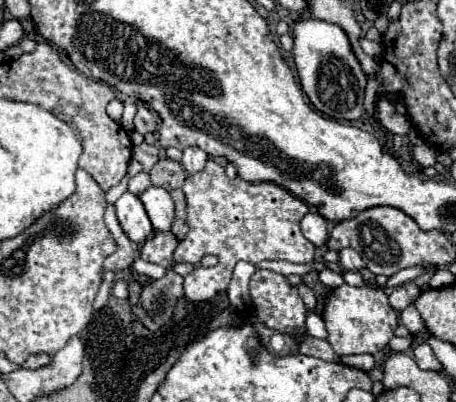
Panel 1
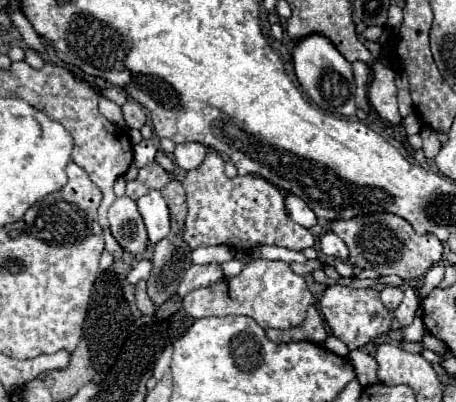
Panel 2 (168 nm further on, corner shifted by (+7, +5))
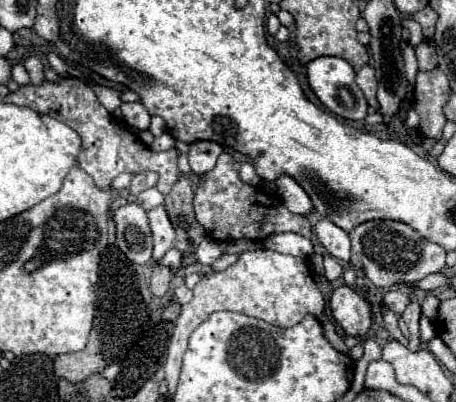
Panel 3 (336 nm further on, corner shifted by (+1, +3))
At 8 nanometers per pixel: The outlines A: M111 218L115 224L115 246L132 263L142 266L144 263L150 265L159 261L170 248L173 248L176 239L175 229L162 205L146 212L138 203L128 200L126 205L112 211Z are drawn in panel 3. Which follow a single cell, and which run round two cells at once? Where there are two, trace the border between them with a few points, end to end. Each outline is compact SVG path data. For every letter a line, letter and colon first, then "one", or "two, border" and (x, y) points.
A: two, border (147, 212), (146, 215), (152, 237), (152, 262)

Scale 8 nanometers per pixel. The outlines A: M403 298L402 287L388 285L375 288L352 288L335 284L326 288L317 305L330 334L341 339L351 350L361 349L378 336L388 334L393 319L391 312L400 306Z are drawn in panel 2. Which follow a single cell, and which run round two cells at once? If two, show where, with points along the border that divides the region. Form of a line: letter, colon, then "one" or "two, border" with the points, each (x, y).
A: two, border (380, 287), (381, 302), (391, 311)

